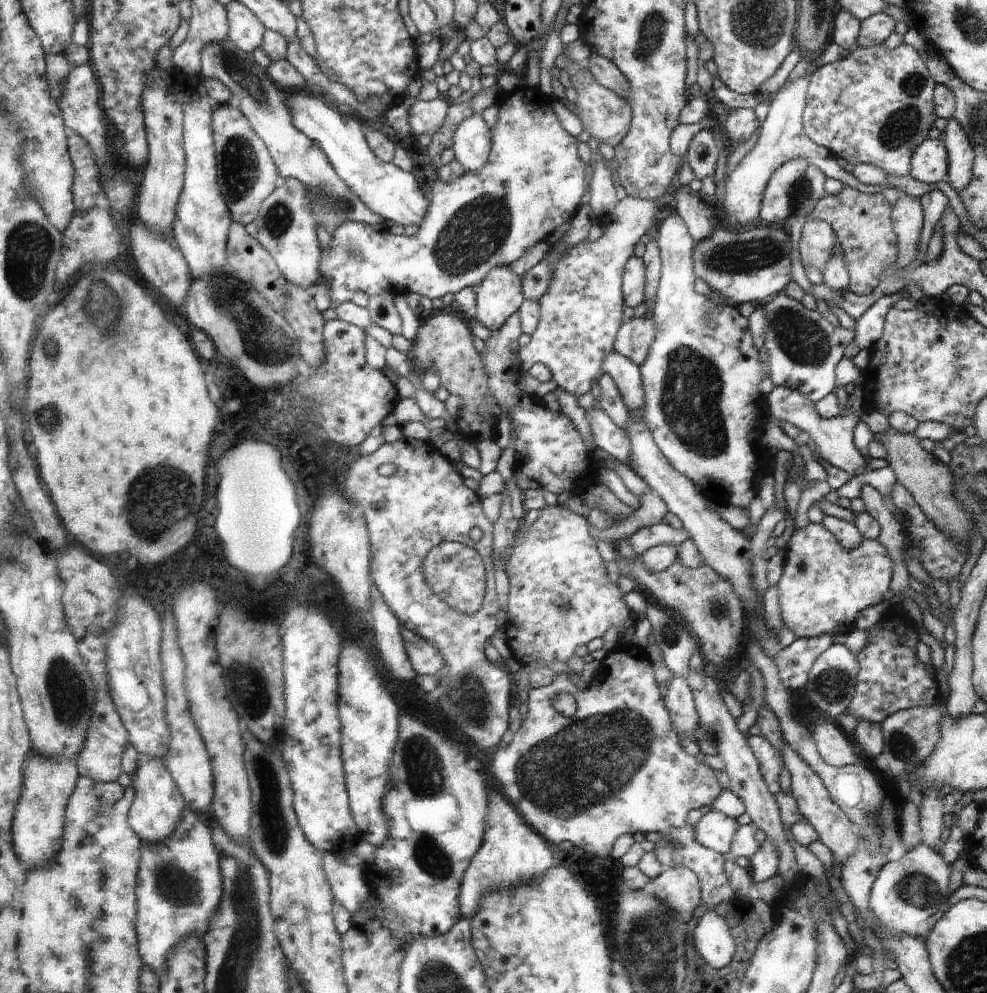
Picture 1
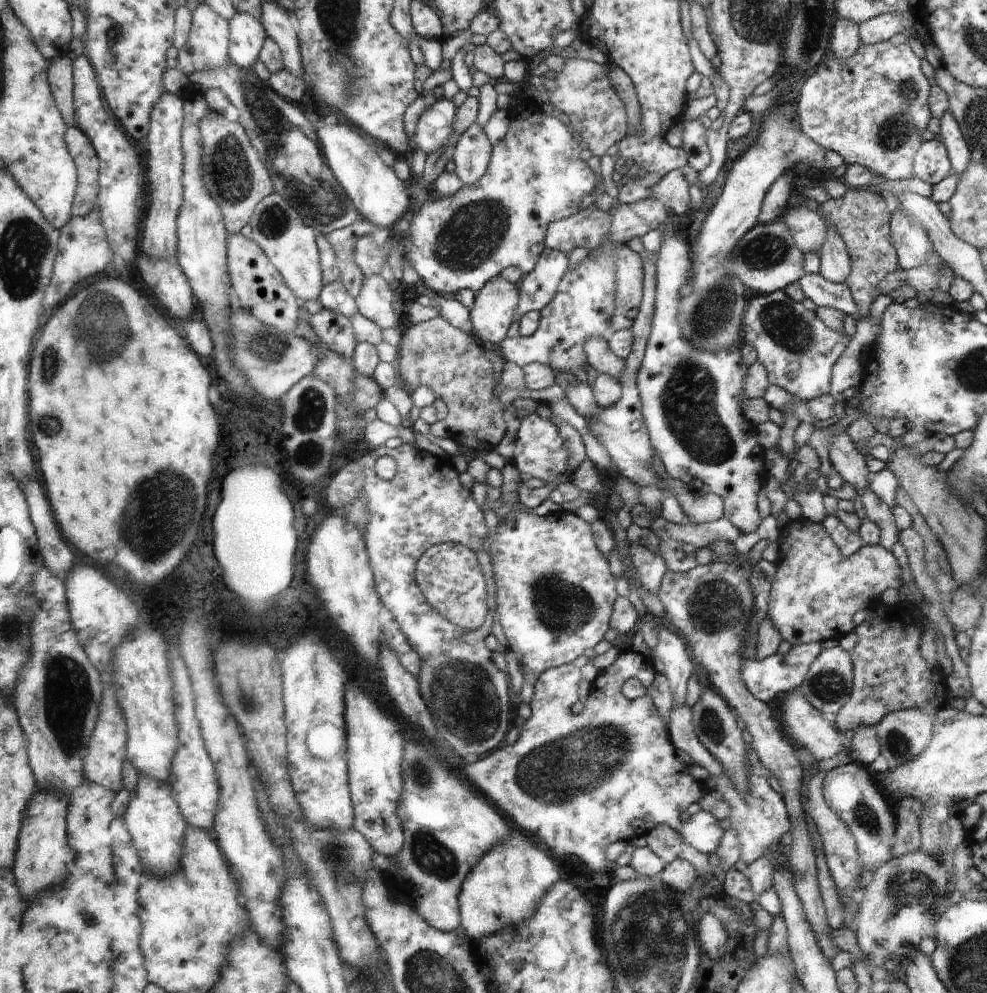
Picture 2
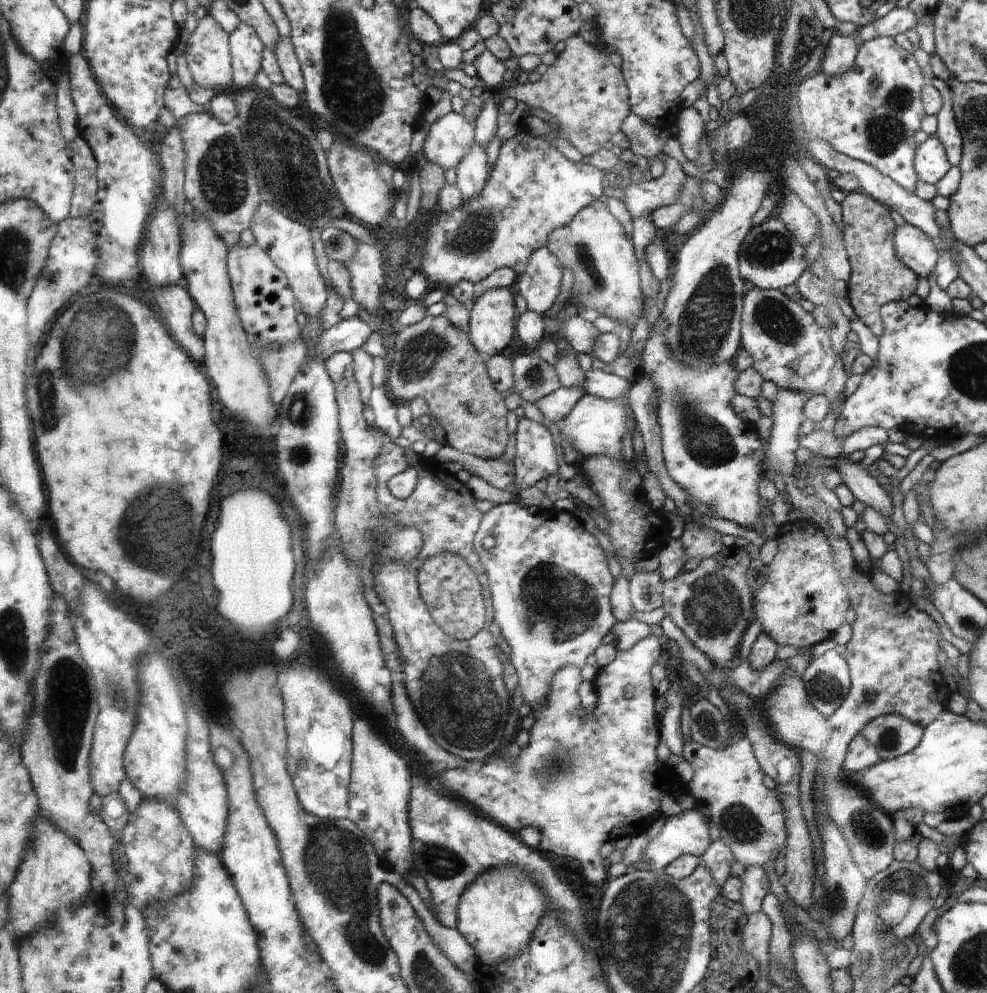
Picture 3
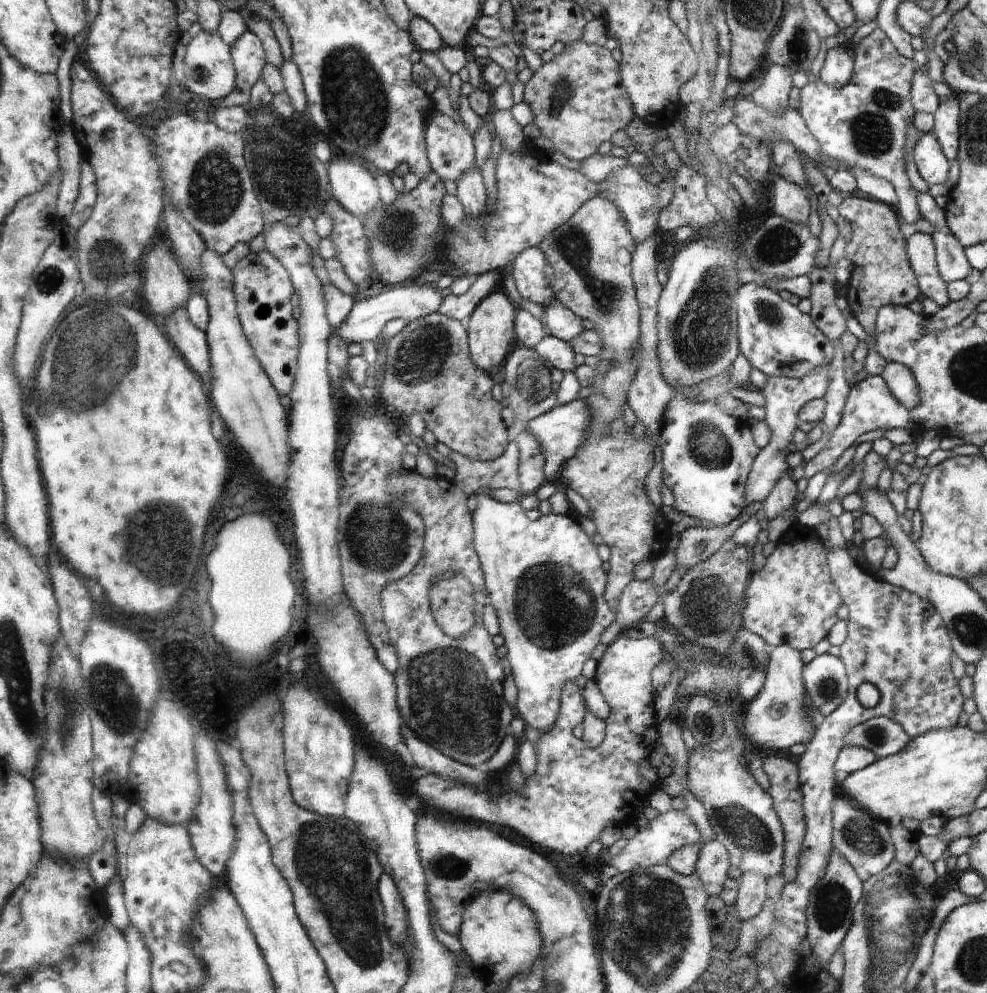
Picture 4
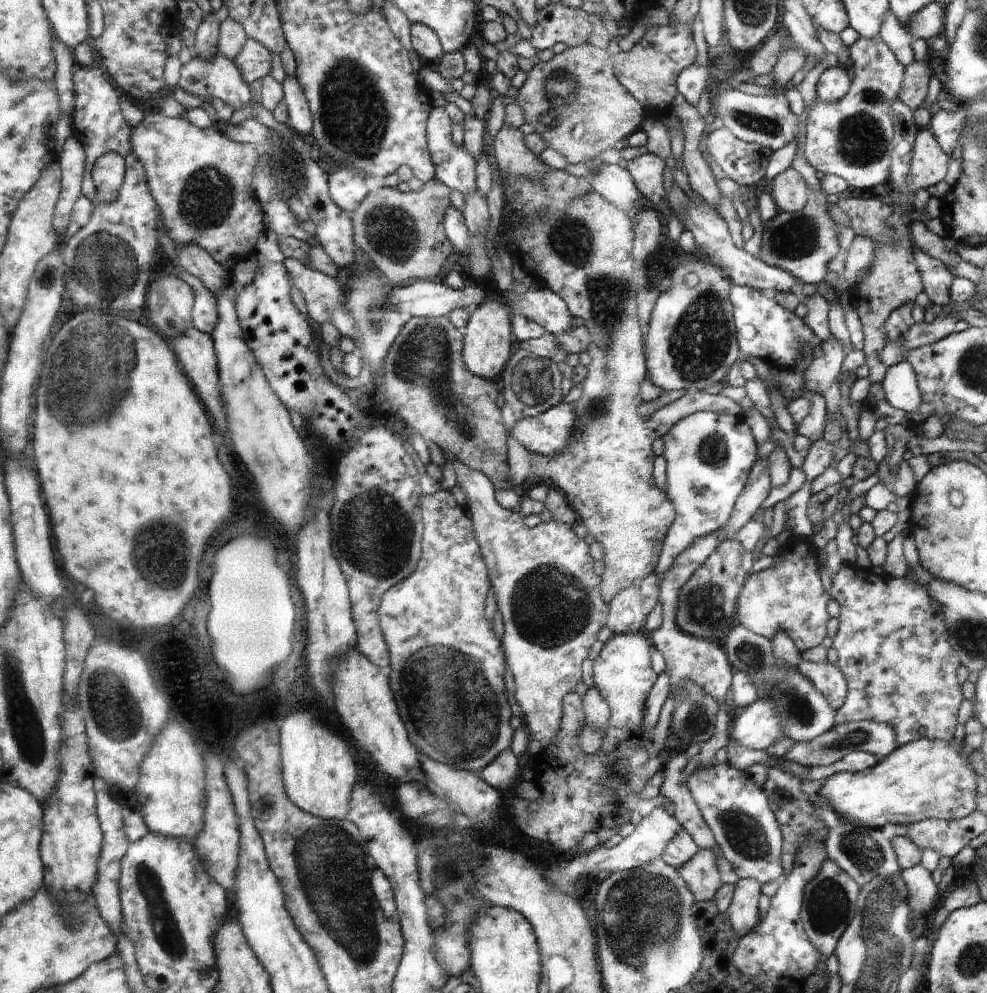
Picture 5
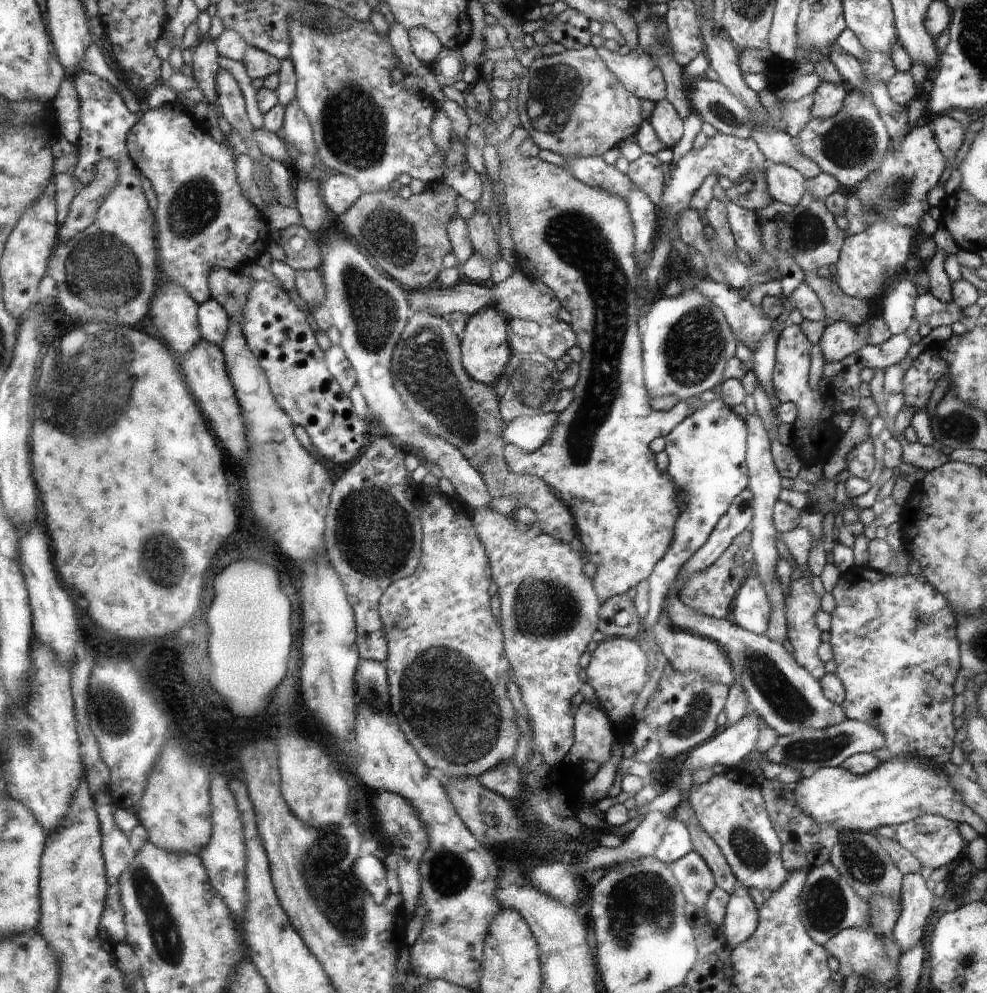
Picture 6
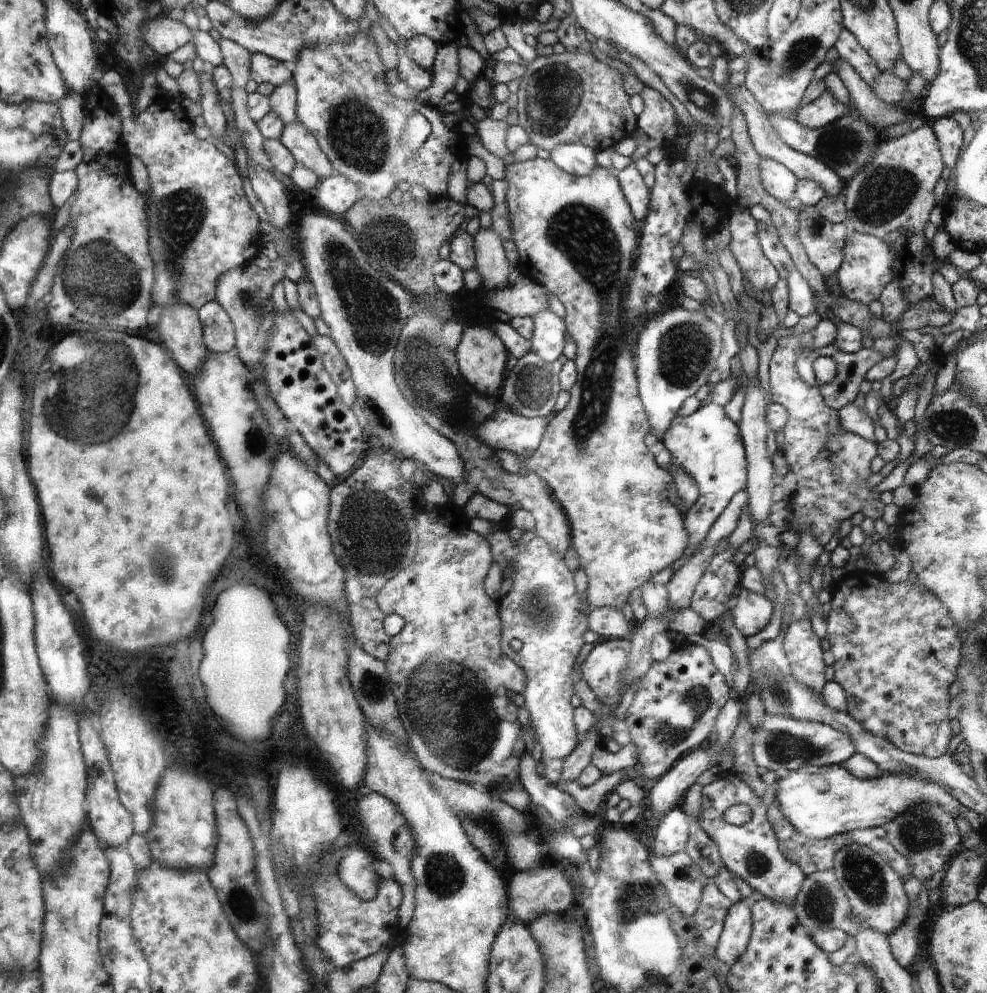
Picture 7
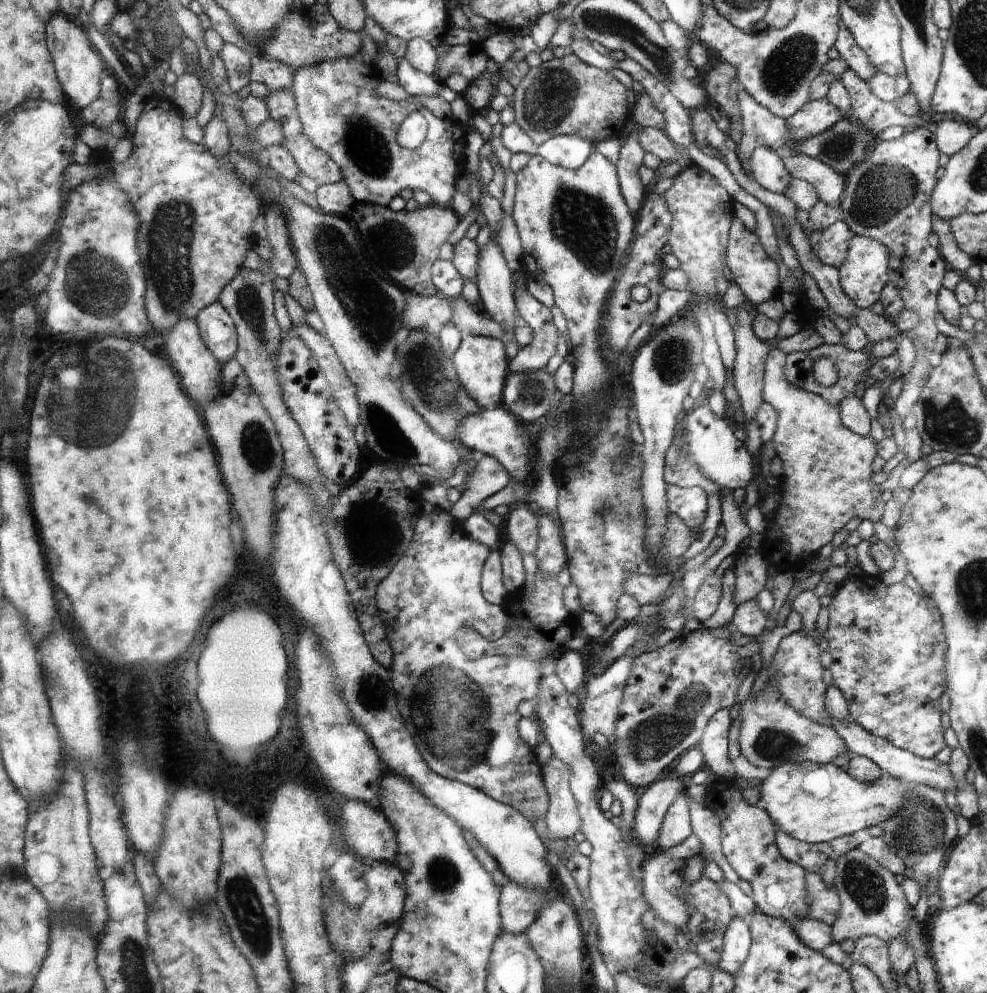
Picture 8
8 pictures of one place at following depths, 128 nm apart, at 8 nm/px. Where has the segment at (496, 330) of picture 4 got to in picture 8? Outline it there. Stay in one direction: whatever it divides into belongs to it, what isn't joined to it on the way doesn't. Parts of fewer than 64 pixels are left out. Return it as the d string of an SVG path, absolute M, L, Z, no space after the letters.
M464 334L452 360L462 384L480 408L494 410L500 407L502 392L505 392L504 382L507 382L506 350L501 340L482 334Z

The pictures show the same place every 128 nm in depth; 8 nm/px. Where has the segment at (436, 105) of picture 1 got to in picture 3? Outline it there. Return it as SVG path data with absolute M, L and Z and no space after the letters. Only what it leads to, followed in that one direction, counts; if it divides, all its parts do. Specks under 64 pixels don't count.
M451 111L432 122L419 156L422 161L442 166L442 170L456 168L474 140L473 125L462 113Z

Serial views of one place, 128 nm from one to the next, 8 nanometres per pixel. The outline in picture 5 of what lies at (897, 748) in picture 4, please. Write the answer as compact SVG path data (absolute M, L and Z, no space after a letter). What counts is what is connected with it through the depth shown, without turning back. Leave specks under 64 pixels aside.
M852 721L833 726L828 732L818 735L810 742L796 742L782 758L797 762L806 768L816 768L816 766L830 766L854 751L868 752L881 759L888 757L898 747L897 732L892 726L887 726L884 722Z

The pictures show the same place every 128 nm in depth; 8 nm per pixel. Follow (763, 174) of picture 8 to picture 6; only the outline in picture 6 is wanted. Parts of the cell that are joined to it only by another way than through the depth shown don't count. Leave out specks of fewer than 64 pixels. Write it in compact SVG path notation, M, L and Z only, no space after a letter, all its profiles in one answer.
M771 163L766 167L767 191L773 200L795 207L806 188L806 179L796 170L784 164Z

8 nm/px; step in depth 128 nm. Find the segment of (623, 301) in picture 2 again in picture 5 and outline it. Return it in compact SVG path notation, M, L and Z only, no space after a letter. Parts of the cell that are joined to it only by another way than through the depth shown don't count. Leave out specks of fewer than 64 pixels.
M592 190L570 202L570 206L558 218L535 214L531 220L522 220L514 232L514 240L524 254L532 256L538 274L548 284L547 288L564 300L573 318L584 320L584 328L589 330L593 342L587 350L590 364L581 382L582 395L574 402L577 407L577 425L573 436L561 452L553 457L530 452L516 438L509 438L509 461L506 462L506 466L509 466L509 486L513 488L526 480L536 480L536 484L544 484L563 493L575 511L578 523L586 526L588 539L603 558L605 570L602 572L601 594L605 596L606 602L610 602L621 590L632 586L634 580L655 572L660 544L663 544L666 533L676 520L673 502L670 502L666 491L657 485L656 479L652 478L652 464L656 464L652 442L668 434L676 422L698 411L720 409L726 414L739 417L744 416L745 411L738 402L725 396L713 395L707 390L688 391L670 406L656 410L646 422L638 418L637 394L642 376L648 370L644 370L642 332L638 328L639 318L636 318L636 284L632 282L632 240L636 239L632 234L632 220L628 220L625 210L617 204Z

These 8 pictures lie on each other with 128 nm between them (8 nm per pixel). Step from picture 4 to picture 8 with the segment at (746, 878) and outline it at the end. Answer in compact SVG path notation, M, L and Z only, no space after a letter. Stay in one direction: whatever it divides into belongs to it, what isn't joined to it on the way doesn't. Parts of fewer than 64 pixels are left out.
M738 916L734 917L724 934L717 968L736 976L748 958L751 942L751 930L747 921Z

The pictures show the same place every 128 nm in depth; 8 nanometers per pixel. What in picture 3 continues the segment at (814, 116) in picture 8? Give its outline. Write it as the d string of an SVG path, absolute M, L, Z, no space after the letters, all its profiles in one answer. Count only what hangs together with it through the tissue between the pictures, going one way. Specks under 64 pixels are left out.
M836 30L826 47L821 70L826 74L844 74L854 66L859 45L855 35L845 36Z

